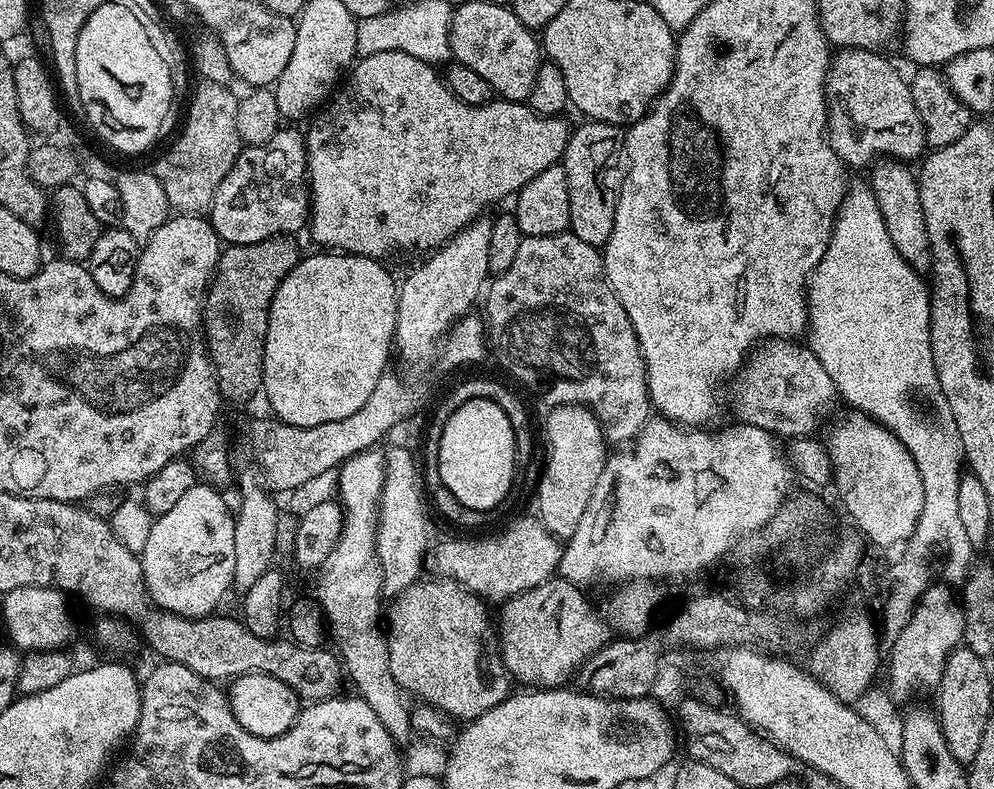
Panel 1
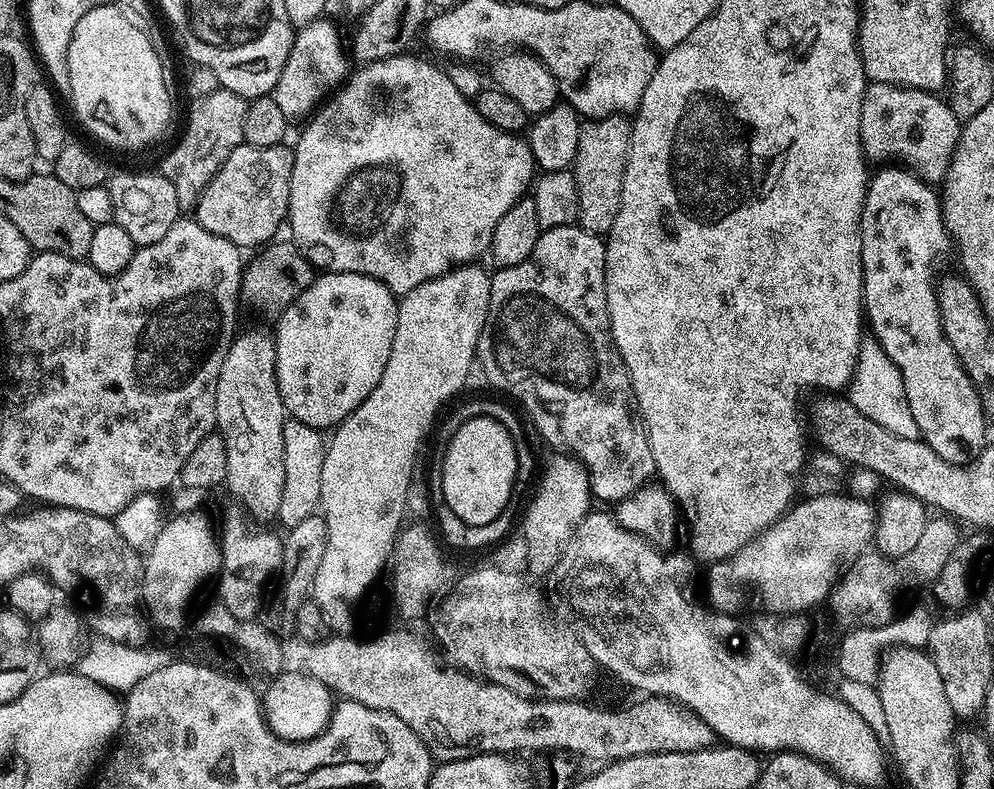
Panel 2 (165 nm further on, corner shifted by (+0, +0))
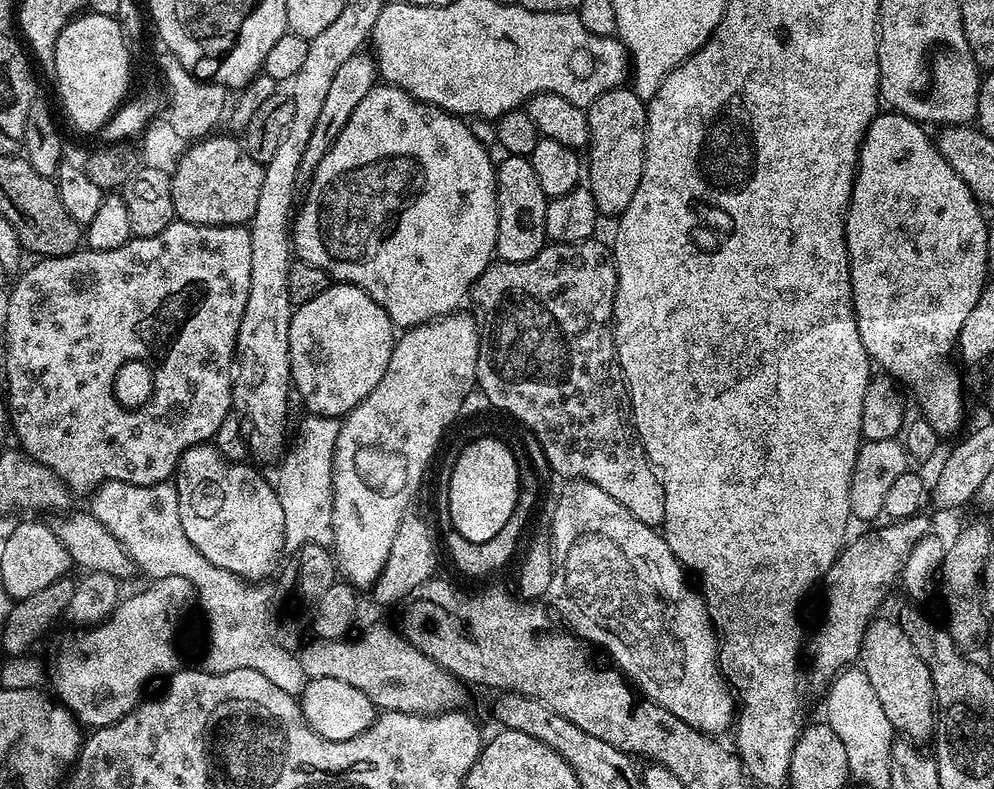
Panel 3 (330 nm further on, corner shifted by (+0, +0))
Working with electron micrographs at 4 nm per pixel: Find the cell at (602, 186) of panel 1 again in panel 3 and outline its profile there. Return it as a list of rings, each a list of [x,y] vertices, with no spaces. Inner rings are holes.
[[[631,87],[612,88],[589,104],[588,146],[586,149],[586,186],[594,194],[597,213],[601,217],[619,217],[630,206],[638,182],[642,182],[644,147],[648,129],[645,101]]]

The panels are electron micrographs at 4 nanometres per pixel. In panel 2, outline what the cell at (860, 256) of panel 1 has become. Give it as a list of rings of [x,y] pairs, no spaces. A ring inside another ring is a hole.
[[[868,338],[861,343],[860,360],[856,364],[852,383],[846,389],[846,396],[858,411],[870,418],[870,422],[878,422],[878,426],[890,430],[890,434],[898,434],[898,438],[920,439],[918,422],[914,422],[914,414],[910,414],[910,402],[906,398],[902,374],[875,339]]]

